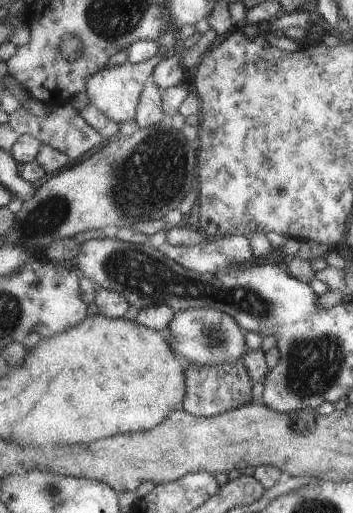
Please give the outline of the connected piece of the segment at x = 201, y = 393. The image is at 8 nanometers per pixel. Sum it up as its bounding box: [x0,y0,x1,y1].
[181,359,254,418]

